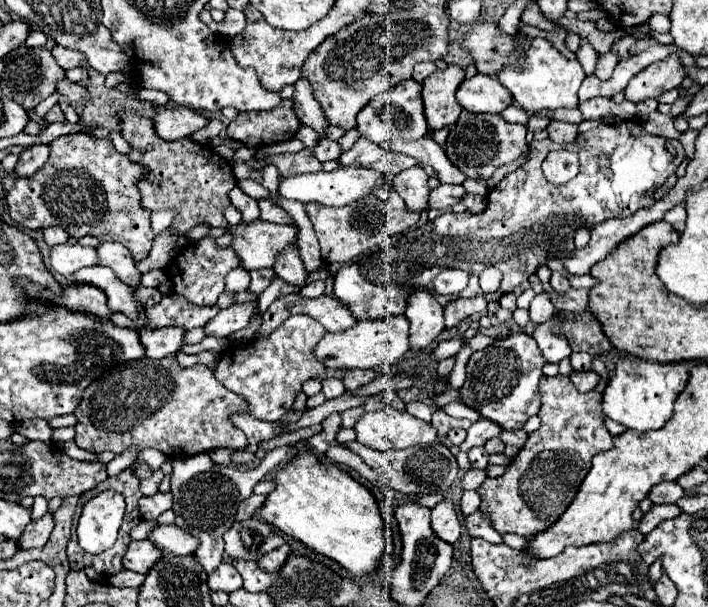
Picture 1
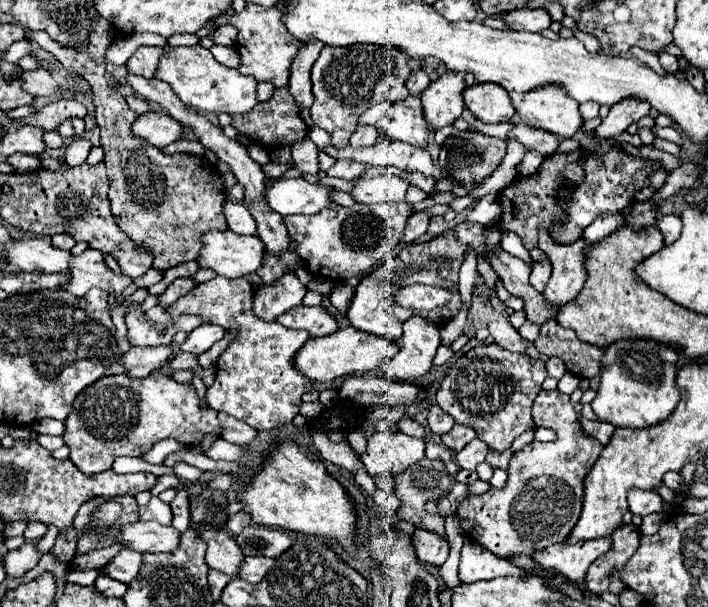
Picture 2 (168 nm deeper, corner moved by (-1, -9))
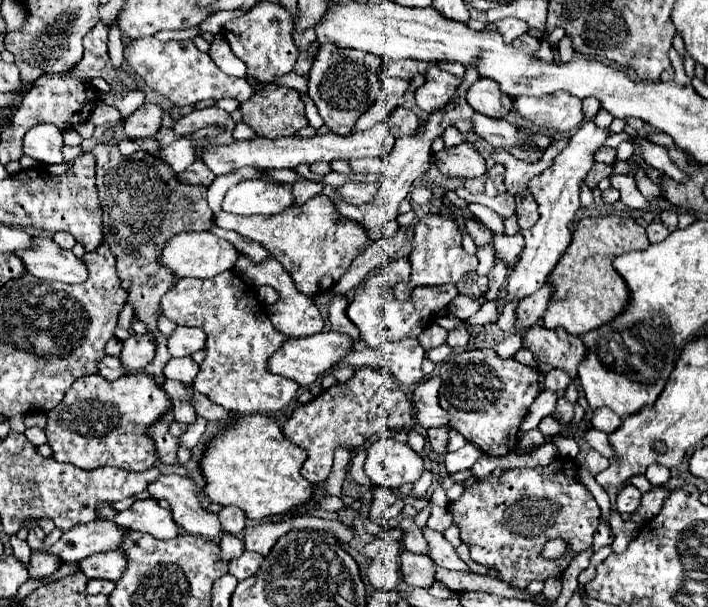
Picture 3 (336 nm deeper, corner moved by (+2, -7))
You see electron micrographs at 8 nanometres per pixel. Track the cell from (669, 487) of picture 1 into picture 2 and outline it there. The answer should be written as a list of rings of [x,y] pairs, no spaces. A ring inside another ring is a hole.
[[[643,489],[629,491],[627,503],[629,503],[629,511],[637,513],[641,517],[663,511],[663,499],[655,491],[643,491]]]

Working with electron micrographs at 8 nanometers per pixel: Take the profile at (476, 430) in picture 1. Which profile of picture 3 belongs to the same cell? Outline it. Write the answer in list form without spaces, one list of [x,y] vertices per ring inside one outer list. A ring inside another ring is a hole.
[[[466,443],[462,449],[454,451],[454,453],[446,453],[444,457],[444,465],[450,473],[456,473],[456,471],[464,471],[464,469],[470,469],[478,459],[482,457],[482,451],[476,449],[474,443]]]

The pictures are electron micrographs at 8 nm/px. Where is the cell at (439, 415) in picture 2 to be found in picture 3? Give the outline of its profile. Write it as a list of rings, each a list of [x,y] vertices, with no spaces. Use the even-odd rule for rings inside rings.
[[[450,425],[430,427],[430,429],[428,429],[428,439],[430,439],[430,445],[432,445],[432,449],[434,449],[436,453],[446,453],[448,431],[450,431]]]

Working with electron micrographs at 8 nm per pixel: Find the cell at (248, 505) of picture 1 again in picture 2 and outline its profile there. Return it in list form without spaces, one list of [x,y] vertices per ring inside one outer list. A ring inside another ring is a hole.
[[[239,511],[239,513],[235,513],[235,515],[231,515],[231,517],[227,519],[227,529],[229,529],[233,535],[239,535],[249,523],[251,523],[251,515],[245,513],[245,511]]]

